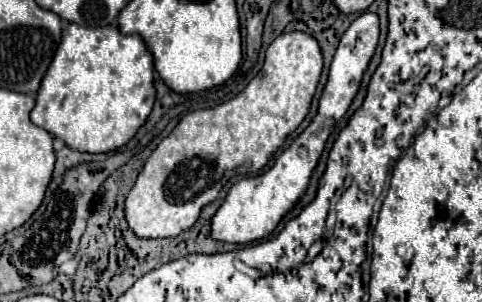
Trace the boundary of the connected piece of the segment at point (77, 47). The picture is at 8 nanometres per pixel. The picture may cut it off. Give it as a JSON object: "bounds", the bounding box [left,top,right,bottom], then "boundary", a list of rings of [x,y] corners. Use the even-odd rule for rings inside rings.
{"bounds":[30,23,156,153],"boundary":[[[68,23],[62,31],[62,43],[42,79],[36,107],[30,113],[34,125],[66,141],[68,147],[86,153],[108,153],[124,147],[146,123],[156,101],[154,57],[140,35],[122,35],[118,27],[82,27]]]}

